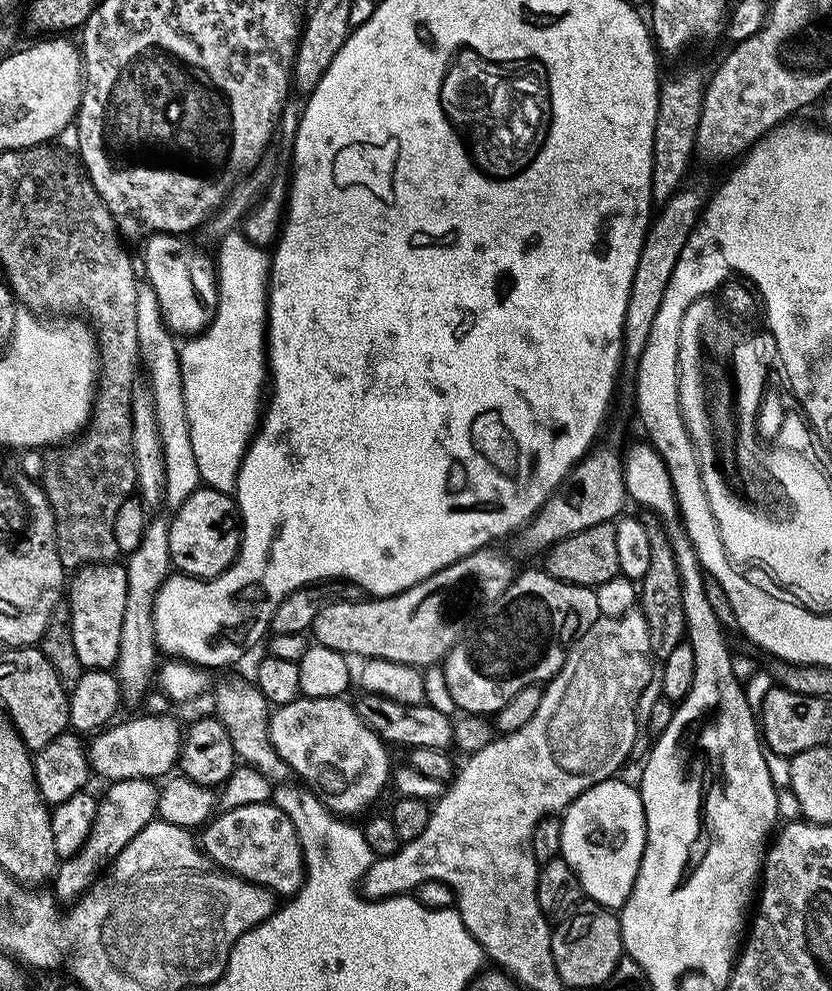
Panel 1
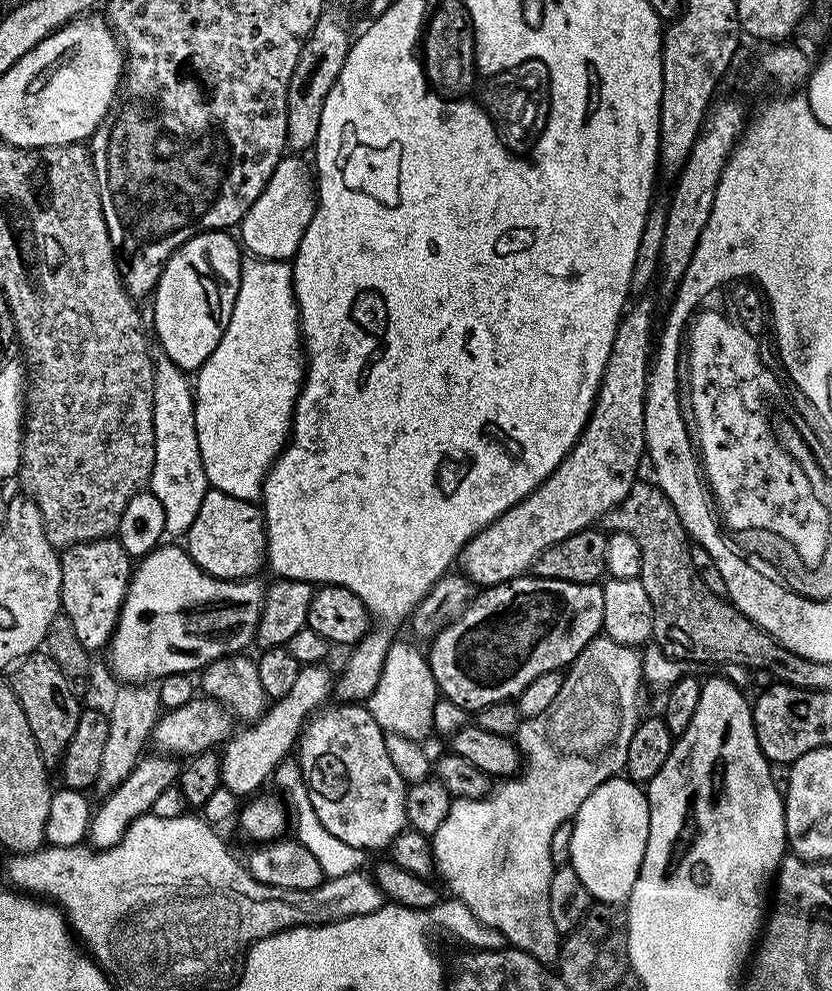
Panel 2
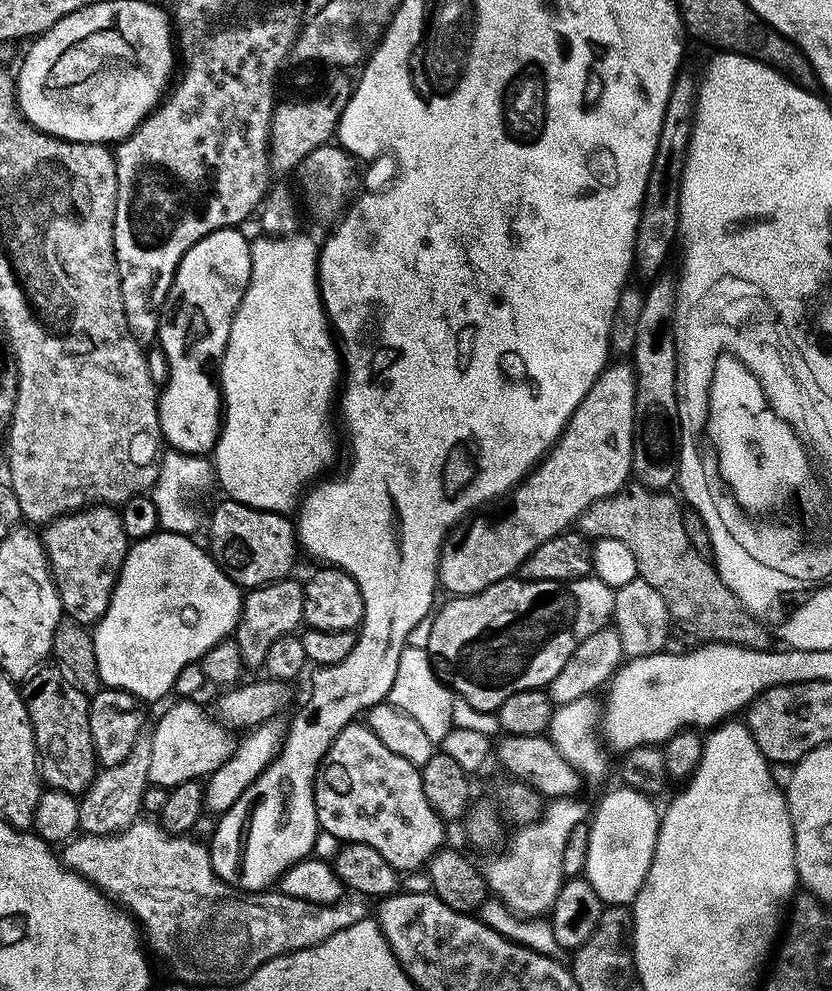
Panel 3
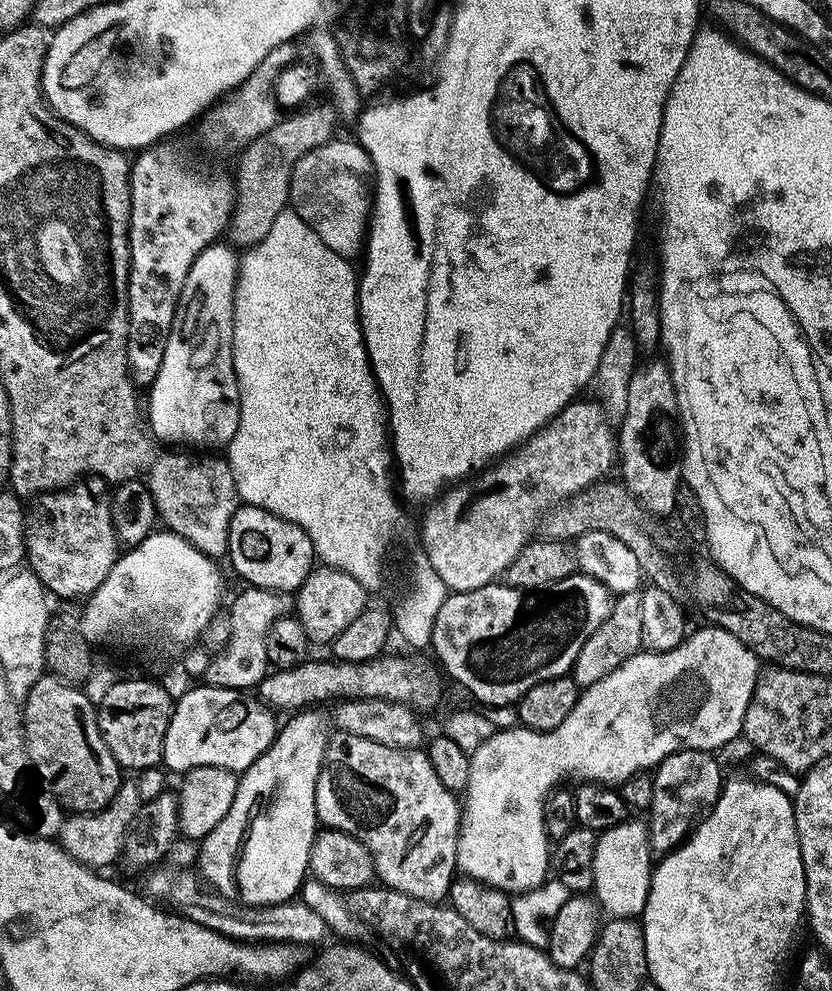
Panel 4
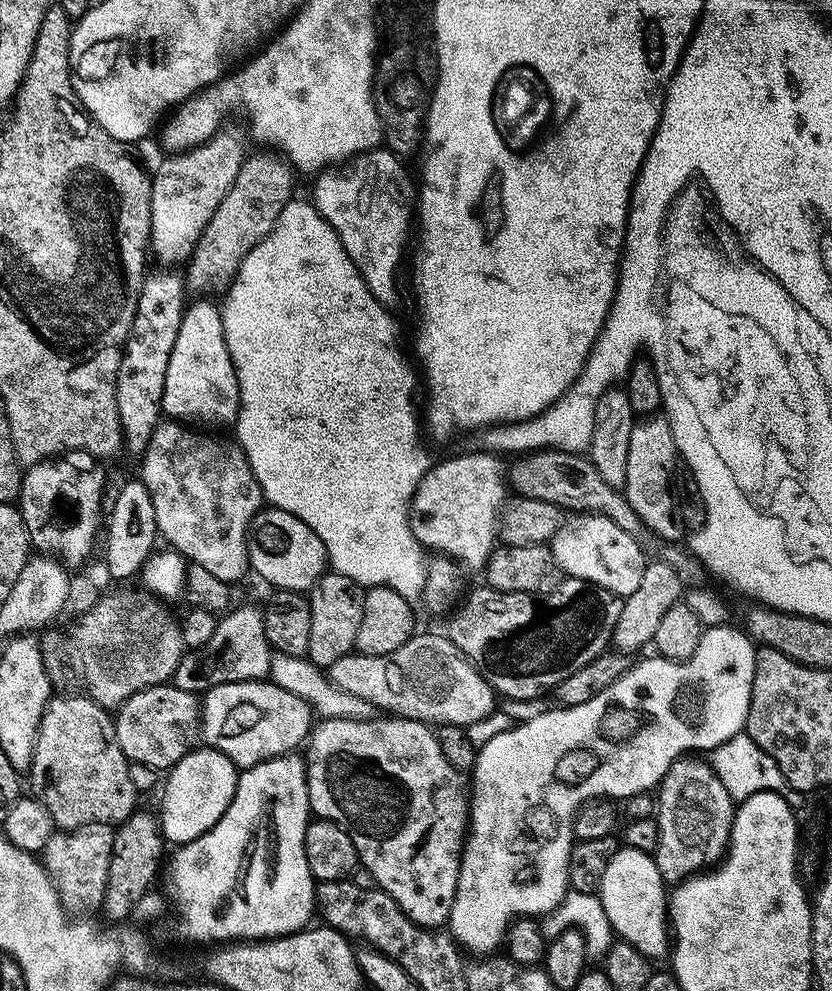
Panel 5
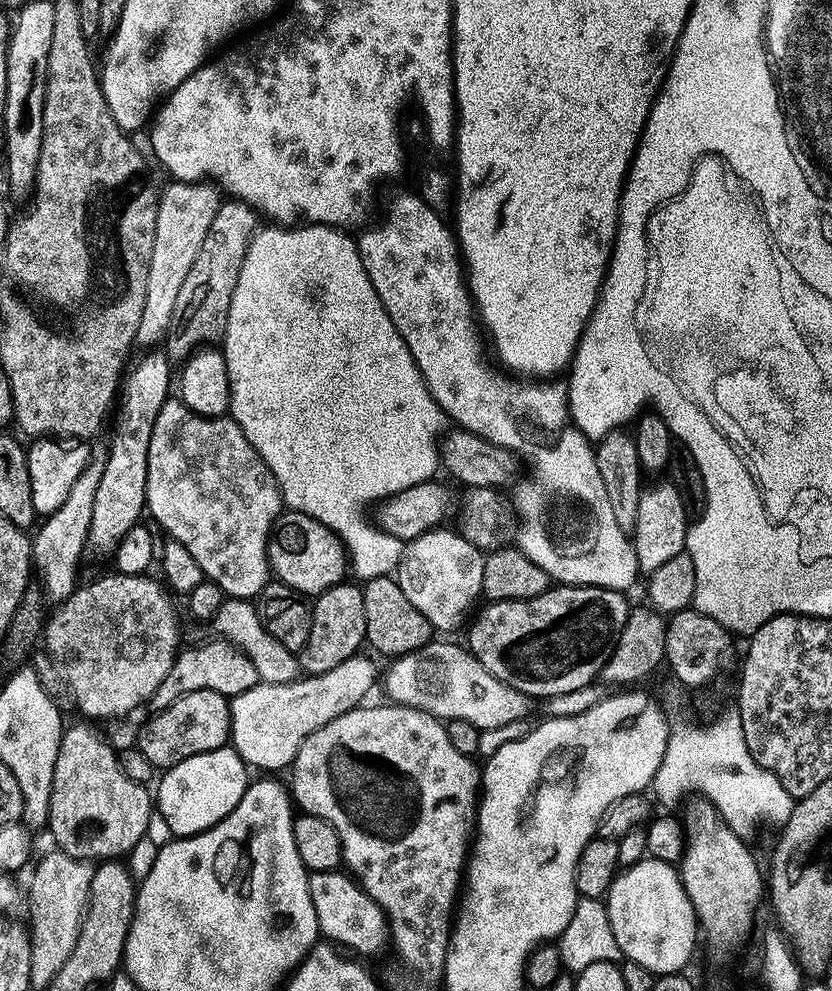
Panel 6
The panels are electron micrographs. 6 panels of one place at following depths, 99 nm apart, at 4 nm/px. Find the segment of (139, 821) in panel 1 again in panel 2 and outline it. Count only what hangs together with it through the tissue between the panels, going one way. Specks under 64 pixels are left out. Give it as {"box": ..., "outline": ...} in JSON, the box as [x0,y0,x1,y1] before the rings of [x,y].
{"box":[87,754,182,850],"outline":[[[148,754],[141,758],[126,780],[100,800],[100,808],[98,804],[92,814],[92,823],[88,825],[87,839],[91,847],[99,850],[114,846],[124,837],[129,824],[136,821],[139,816],[151,813],[158,794],[177,783],[182,771],[181,765],[171,755],[155,755]]]}

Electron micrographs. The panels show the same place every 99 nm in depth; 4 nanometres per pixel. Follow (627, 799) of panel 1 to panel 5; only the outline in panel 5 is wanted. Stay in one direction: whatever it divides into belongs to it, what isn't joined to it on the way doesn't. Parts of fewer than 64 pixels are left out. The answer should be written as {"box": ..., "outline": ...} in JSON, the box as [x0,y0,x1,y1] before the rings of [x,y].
{"box":[598,846,670,962],"outline":[[[627,846],[617,847],[614,858],[610,858],[610,866],[606,866],[606,875],[602,878],[598,895],[606,910],[606,918],[610,918],[613,933],[623,943],[634,946],[653,962],[659,961],[659,956],[669,955],[670,921],[666,883],[649,853]]]}

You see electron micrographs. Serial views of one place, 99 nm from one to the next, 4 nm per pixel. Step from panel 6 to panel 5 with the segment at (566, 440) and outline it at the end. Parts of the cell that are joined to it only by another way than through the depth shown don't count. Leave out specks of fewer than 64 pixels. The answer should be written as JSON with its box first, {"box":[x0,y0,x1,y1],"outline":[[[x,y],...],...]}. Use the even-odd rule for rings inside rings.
{"box":[310,146,646,598],"outline":[[[387,146],[371,148],[361,156],[353,156],[351,160],[333,166],[317,175],[312,184],[310,203],[319,210],[322,218],[334,226],[346,254],[354,262],[354,266],[362,274],[370,294],[379,304],[392,306],[400,296],[400,288],[396,285],[396,275],[400,272],[400,263],[404,260],[404,247],[408,244],[408,231],[414,228],[414,212],[408,209],[403,192],[408,188],[408,172],[404,169],[405,161]],[[581,512],[569,517],[561,523],[550,541],[554,558],[565,577],[596,584],[621,598],[634,594],[646,567],[645,549],[641,544],[605,516]]]}

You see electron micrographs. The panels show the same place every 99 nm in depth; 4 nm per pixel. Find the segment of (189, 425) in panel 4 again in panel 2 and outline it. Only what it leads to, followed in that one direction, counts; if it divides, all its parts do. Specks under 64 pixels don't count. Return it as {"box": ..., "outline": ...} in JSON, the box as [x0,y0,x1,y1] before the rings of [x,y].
{"box":[150,230,242,374],"outline":[[[213,230],[200,232],[187,240],[164,264],[150,300],[152,324],[156,327],[157,338],[160,339],[160,352],[176,363],[184,373],[192,374],[203,368],[210,354],[214,354],[218,342],[222,342],[224,327],[230,322],[230,314],[234,310],[238,294],[241,263],[242,248],[237,237],[224,230]]]}

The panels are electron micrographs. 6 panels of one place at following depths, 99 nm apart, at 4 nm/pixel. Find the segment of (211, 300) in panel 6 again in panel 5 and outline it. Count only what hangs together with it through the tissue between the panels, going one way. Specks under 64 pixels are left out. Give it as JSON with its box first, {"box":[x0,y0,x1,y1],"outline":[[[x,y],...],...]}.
{"box":[186,150,294,294],"outline":[[[256,150],[242,162],[234,186],[222,198],[214,218],[206,222],[206,230],[198,238],[196,248],[186,261],[186,288],[189,293],[212,294],[223,293],[236,277],[236,271],[242,266],[246,254],[258,246],[278,222],[278,214],[294,198],[292,176],[294,169],[283,155],[272,150]]]}

